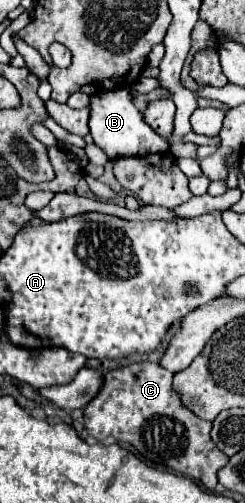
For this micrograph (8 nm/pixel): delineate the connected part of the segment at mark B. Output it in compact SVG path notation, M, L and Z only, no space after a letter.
M118 88L110 92L102 92L92 96L90 104L90 134L94 144L110 158L130 158L130 156L148 156L160 154L168 150L168 142L164 142L142 118L136 106L130 100L128 88Z

